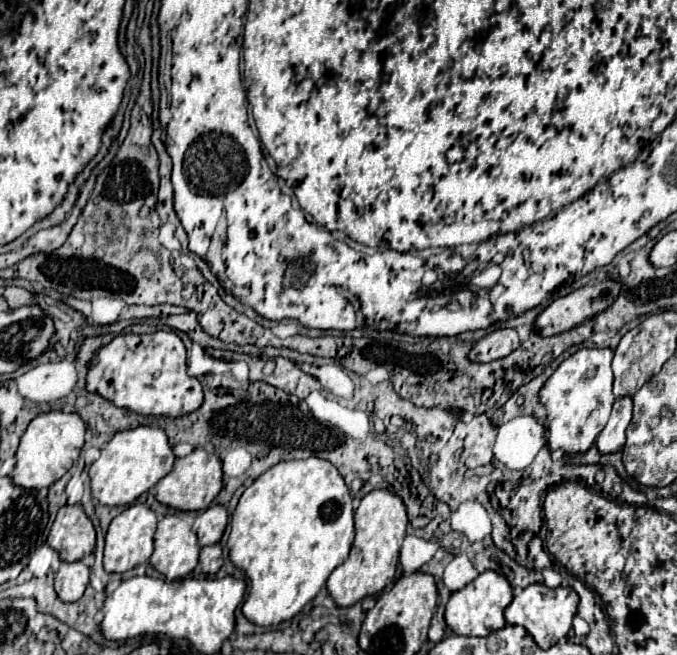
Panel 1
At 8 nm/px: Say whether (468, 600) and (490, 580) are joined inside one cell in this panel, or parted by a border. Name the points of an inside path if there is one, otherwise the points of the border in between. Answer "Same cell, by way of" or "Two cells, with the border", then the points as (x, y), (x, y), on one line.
Same cell, by way of (482, 589)

